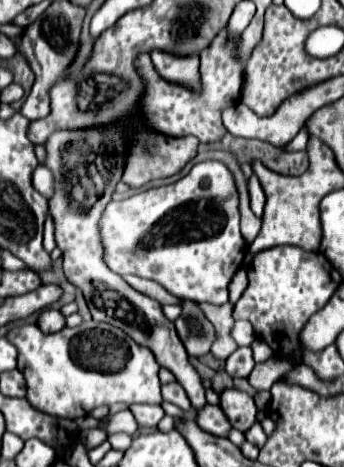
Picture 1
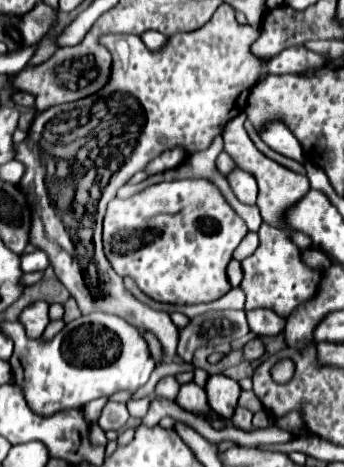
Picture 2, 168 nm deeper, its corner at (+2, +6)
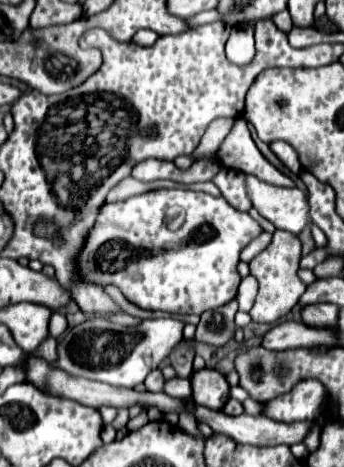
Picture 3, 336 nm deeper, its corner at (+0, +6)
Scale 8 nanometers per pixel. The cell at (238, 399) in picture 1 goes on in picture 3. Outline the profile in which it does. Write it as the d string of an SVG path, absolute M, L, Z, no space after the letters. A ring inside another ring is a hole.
M202 369L192 375L192 399L198 405L220 411L230 399L230 385L216 369Z

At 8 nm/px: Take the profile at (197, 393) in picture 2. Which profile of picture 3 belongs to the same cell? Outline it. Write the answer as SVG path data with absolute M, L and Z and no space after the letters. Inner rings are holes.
M170 379L166 381L166 387L164 387L164 393L168 393L170 397L178 397L178 399L190 399L192 397L192 383L190 379Z

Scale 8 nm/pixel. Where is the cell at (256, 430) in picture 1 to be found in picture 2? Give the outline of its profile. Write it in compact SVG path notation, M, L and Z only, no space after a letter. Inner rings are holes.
M238 405L236 411L234 411L232 421L234 421L234 425L238 425L238 427L242 427L242 429L250 429L250 427L252 427L252 413L250 413L248 409L244 409L244 407Z

